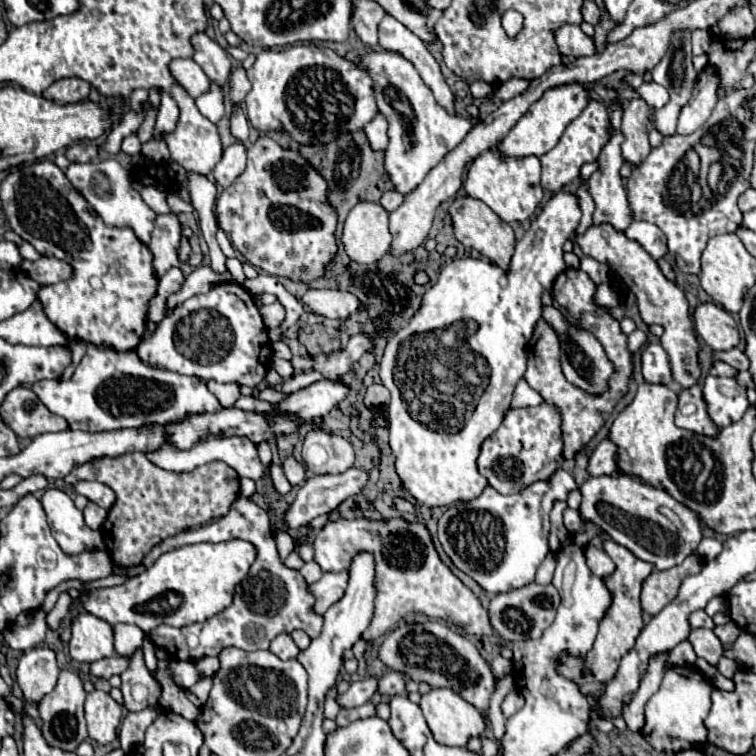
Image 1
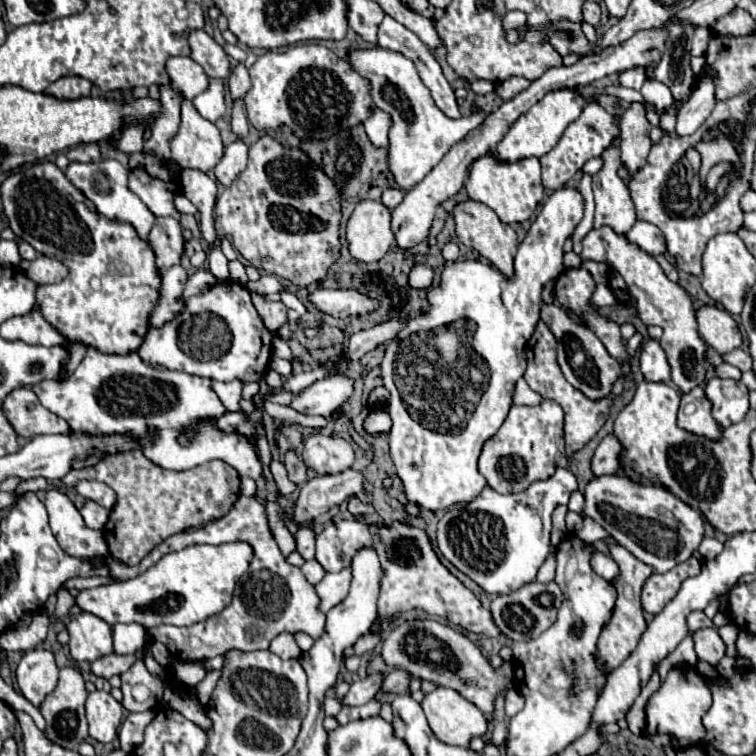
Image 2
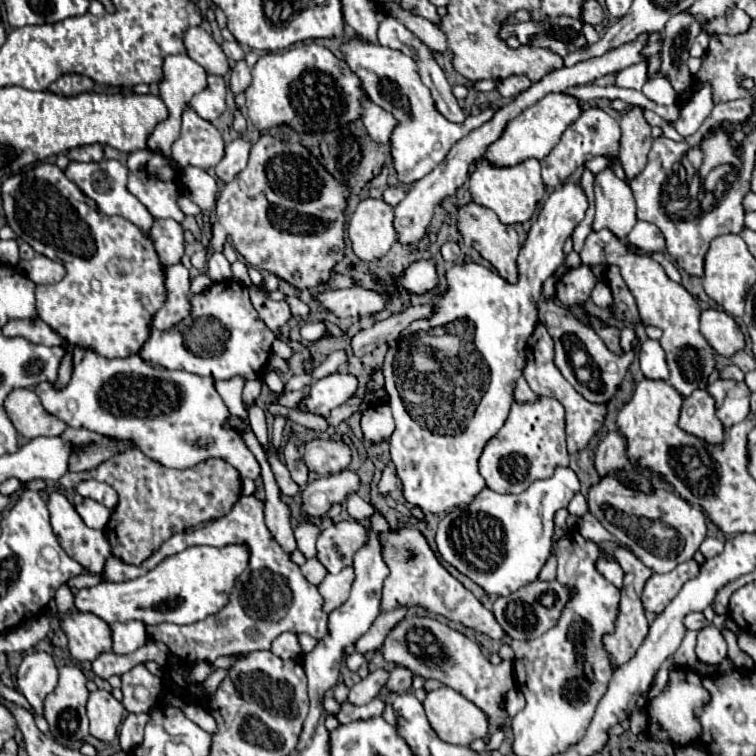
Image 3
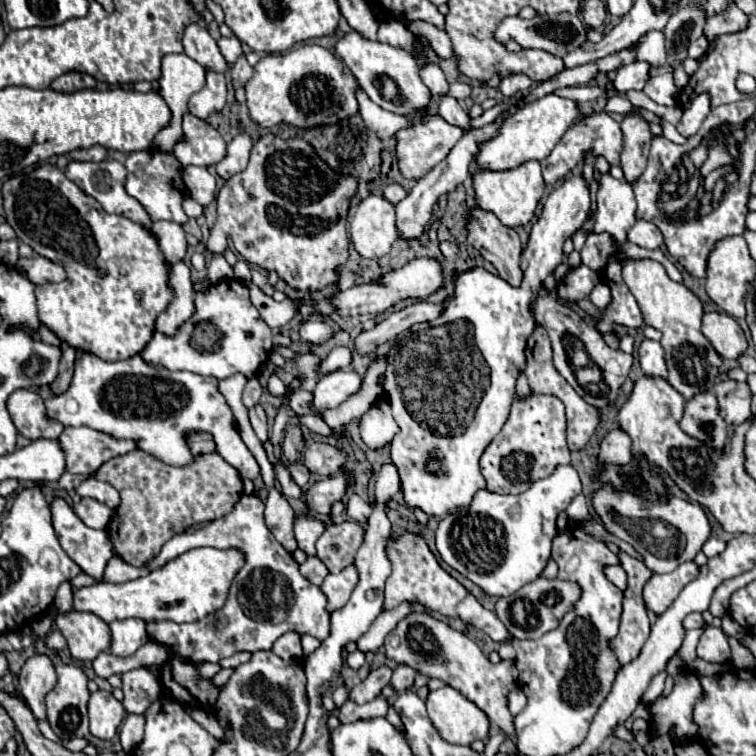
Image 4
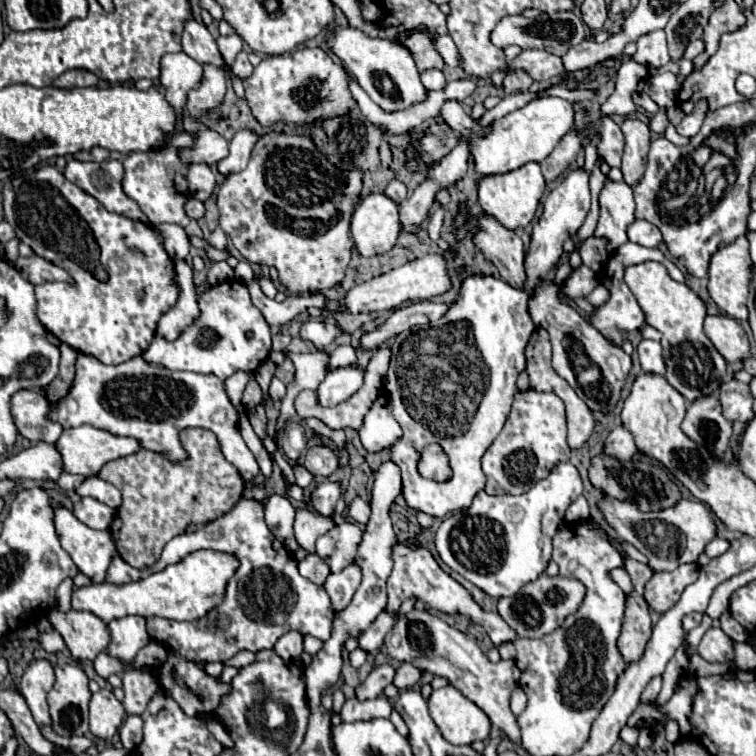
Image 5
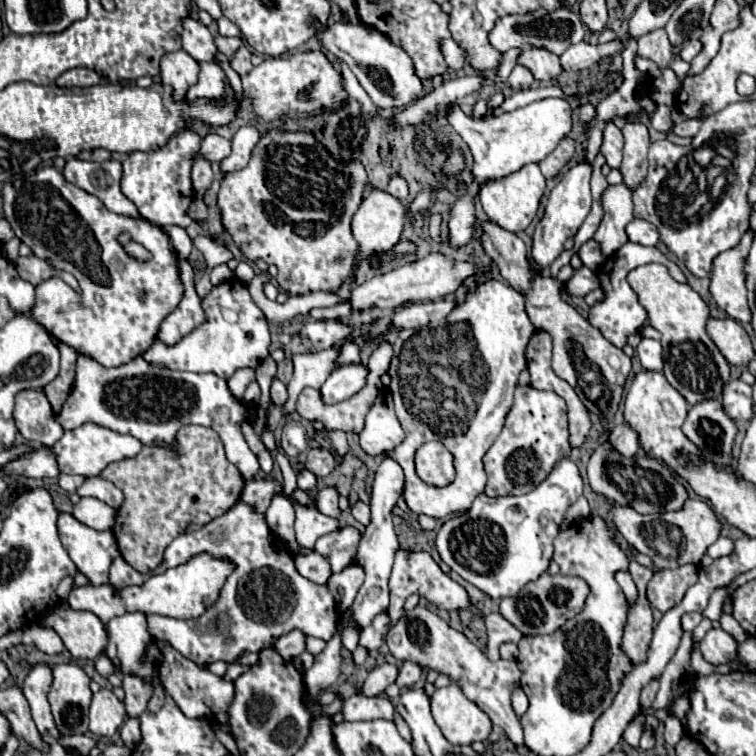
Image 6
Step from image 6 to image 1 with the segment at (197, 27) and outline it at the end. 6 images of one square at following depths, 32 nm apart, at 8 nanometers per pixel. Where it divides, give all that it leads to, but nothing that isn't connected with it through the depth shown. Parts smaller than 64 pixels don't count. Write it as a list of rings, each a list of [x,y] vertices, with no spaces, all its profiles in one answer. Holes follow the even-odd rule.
[[[198,32],[192,36],[192,46],[194,46],[194,62],[202,66],[202,70],[206,72],[206,76],[212,82],[218,84],[226,84],[230,78],[230,58],[226,54],[226,50],[222,46],[218,46],[212,38],[208,38],[204,32]]]

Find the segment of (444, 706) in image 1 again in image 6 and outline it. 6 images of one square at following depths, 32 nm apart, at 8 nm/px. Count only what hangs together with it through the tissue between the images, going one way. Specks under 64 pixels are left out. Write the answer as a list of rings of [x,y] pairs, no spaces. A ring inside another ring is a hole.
[[[458,684],[438,688],[430,696],[432,716],[442,734],[452,744],[472,744],[486,740],[492,730],[490,718],[470,702]]]

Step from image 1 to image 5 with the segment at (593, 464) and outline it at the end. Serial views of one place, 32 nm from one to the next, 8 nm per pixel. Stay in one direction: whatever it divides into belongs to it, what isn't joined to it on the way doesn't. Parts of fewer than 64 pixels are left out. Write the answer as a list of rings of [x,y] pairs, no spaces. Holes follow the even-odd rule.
[[[622,424],[610,432],[610,436],[604,442],[604,448],[610,456],[618,460],[632,460],[632,456],[638,452],[632,432],[626,430]]]

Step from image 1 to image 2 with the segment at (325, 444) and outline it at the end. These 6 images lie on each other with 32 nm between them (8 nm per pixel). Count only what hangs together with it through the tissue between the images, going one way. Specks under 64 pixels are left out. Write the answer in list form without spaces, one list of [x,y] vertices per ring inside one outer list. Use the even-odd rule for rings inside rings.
[[[312,434],[304,440],[302,460],[316,474],[338,474],[352,466],[354,450],[344,438]]]

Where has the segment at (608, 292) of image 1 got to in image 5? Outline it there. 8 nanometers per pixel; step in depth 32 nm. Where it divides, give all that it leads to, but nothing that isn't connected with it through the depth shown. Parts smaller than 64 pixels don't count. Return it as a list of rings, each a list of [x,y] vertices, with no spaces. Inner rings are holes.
[[[600,284],[598,288],[594,288],[588,296],[586,296],[586,300],[592,304],[592,306],[600,306],[602,302],[606,302],[606,298],[608,298],[608,290]]]

